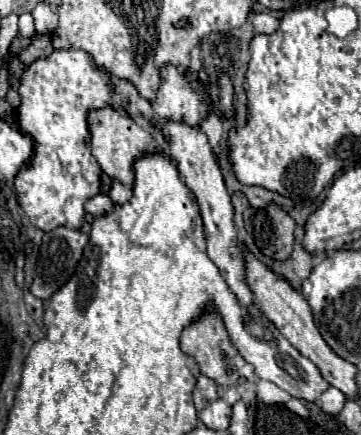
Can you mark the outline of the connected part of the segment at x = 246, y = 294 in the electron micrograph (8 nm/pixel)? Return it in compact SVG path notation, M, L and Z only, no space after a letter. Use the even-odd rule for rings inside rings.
M164 120L160 124L160 130L166 138L170 156L178 162L180 174L184 178L184 184L192 188L192 194L196 196L196 202L200 204L202 220L204 220L204 230L206 230L206 246L208 246L208 258L218 266L222 278L226 280L228 288L236 294L240 306L252 306L252 292L244 280L244 256L242 256L242 244L238 242L236 230L234 230L234 210L230 202L230 194L224 186L224 178L220 172L220 166L216 162L216 156L208 144L206 134L202 132L200 126L192 128L184 124L182 120Z

